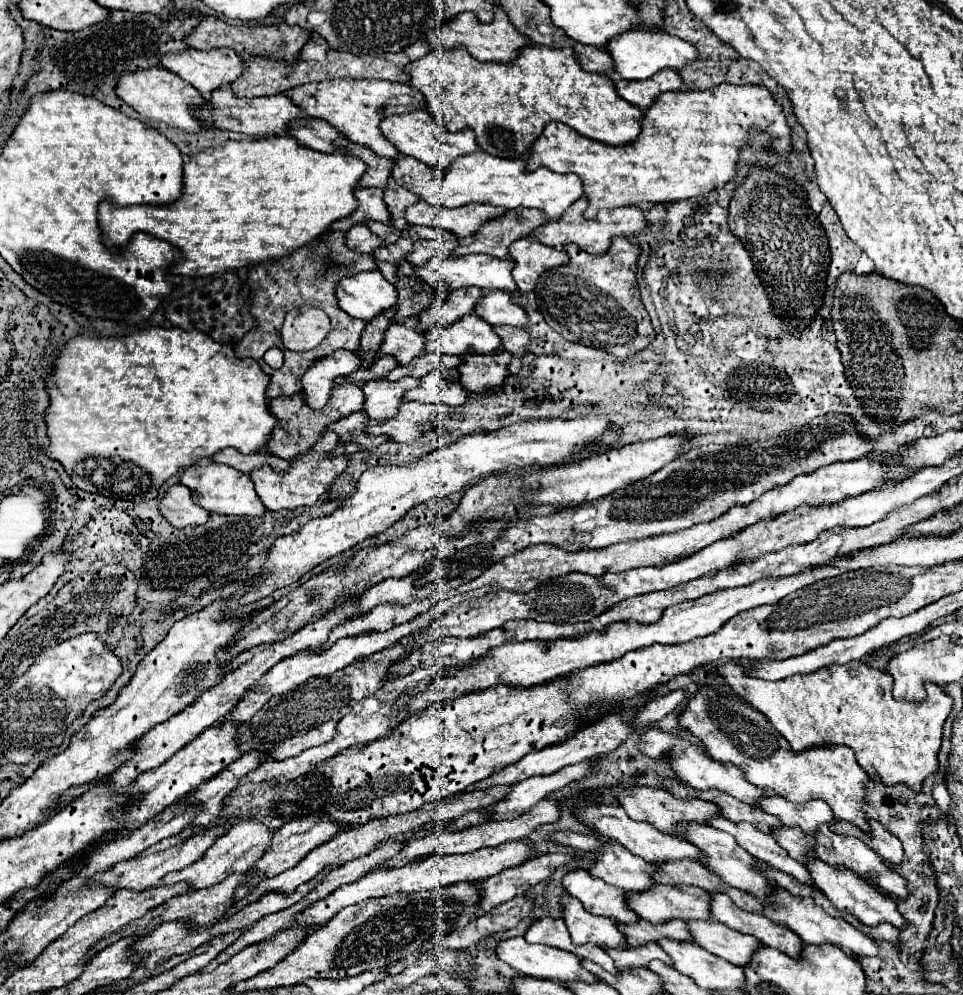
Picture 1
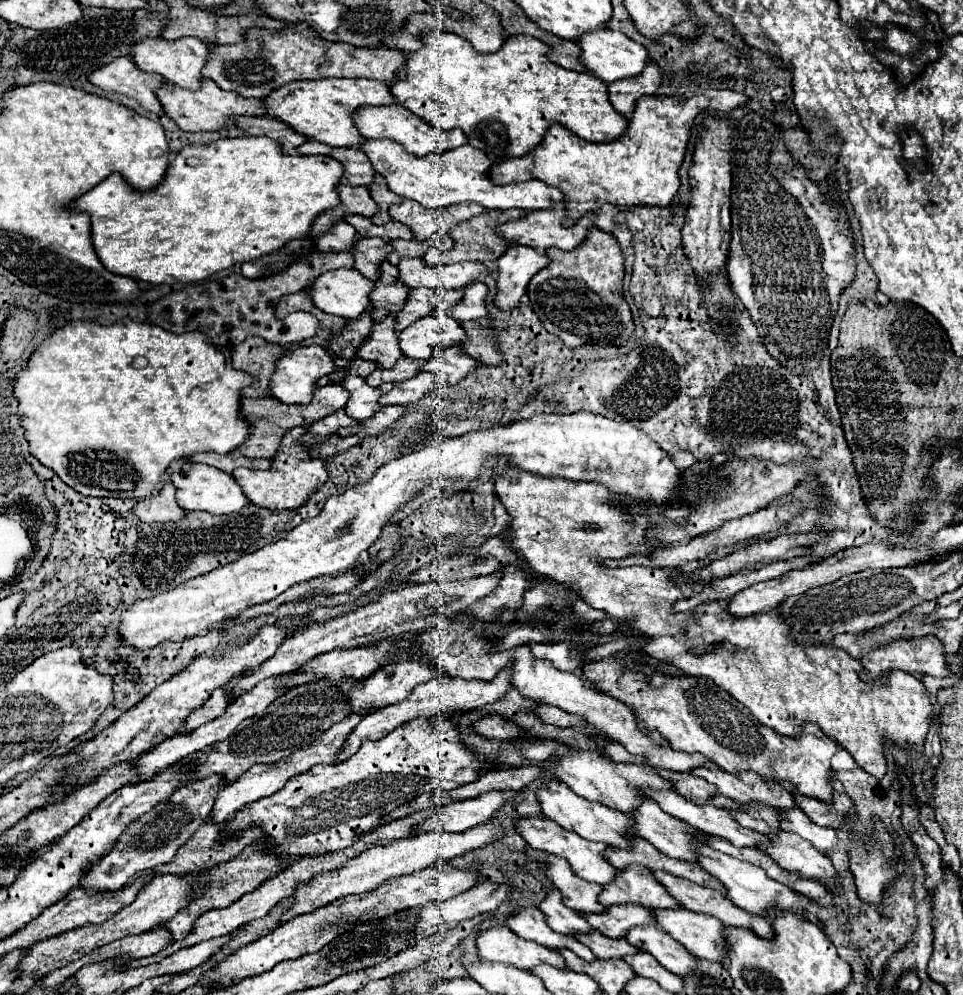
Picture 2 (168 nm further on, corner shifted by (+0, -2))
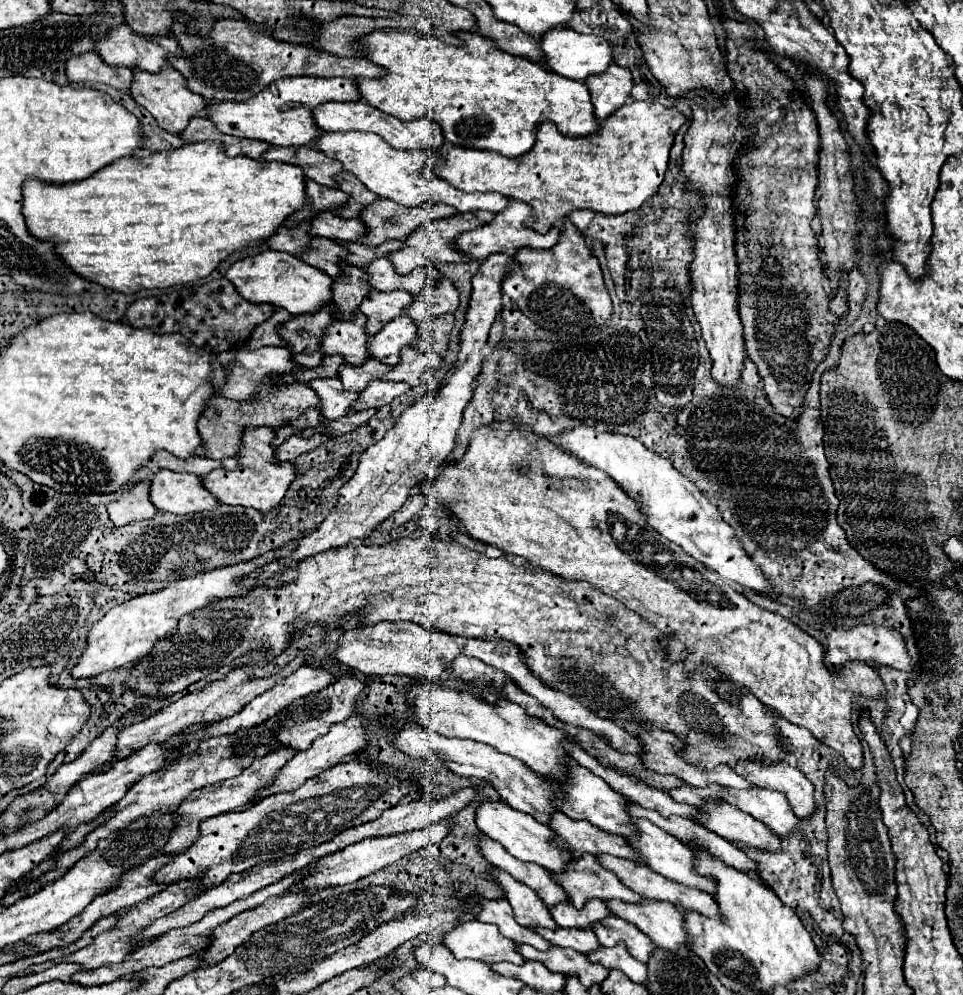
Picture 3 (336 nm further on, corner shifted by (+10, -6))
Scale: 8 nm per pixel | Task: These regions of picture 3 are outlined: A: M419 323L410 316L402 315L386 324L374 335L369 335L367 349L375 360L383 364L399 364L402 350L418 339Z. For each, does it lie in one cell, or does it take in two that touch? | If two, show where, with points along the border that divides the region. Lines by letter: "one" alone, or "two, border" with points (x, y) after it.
A: one

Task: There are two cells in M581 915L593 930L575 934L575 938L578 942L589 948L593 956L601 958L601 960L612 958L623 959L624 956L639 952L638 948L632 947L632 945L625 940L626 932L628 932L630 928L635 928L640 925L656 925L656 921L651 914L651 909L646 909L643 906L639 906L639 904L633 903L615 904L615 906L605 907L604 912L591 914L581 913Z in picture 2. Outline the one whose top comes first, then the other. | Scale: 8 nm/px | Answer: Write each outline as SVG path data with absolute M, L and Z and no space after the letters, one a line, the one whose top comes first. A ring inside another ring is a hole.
M633 903L615 904L605 907L604 912L581 915L590 927L613 939L625 938L626 932L636 926L656 925L651 909Z
M594 929L589 932L575 934L575 938L589 948L593 956L601 958L601 960L623 959L624 956L639 952L639 949L632 947L625 938L609 938Z

